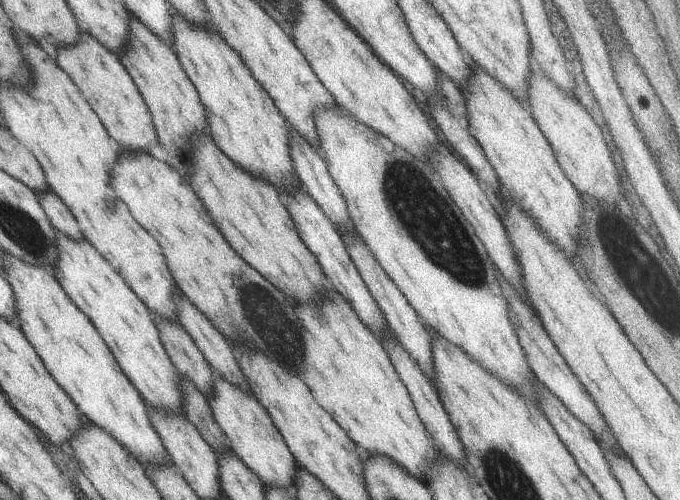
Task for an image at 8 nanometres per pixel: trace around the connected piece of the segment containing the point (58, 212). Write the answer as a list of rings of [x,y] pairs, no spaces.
[[[40,192],[37,196],[39,197],[40,206],[46,212],[46,216],[48,216],[48,220],[50,220],[56,233],[60,232],[60,234],[64,234],[72,240],[84,240],[76,218],[54,192]]]

